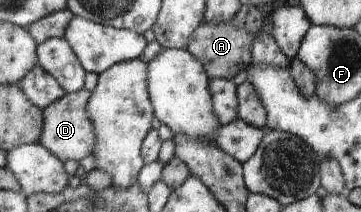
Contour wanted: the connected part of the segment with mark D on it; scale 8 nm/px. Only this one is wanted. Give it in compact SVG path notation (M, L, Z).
M83 89L78 93L65 93L58 101L44 109L45 129L41 137L41 145L63 162L73 160L80 162L83 157L94 151L97 143L93 125L86 111L90 99L90 91Z

